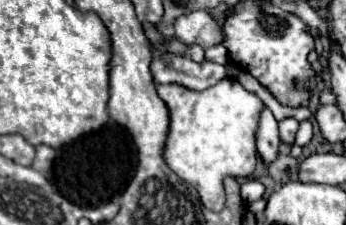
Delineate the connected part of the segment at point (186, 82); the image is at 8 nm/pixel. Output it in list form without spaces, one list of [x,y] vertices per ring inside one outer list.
[[[165,53],[165,55],[161,55],[159,59],[153,59],[153,61],[151,61],[151,73],[153,73],[153,81],[155,81],[155,83],[177,83],[177,85],[183,85],[183,87],[193,89],[193,91],[203,91],[203,89],[207,89],[207,87],[219,83],[221,79],[225,79],[225,77],[227,77],[227,71],[229,71],[229,65],[231,65],[231,61],[229,61],[227,65],[219,65],[219,63],[211,63],[211,61],[195,63],[195,61],[189,59],[187,55],[173,55],[173,53],[169,55],[169,53]]]

